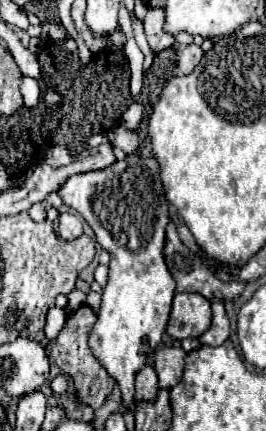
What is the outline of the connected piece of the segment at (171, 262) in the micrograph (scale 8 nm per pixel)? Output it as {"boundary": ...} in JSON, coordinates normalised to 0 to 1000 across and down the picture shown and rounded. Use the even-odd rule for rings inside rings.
{"boundary":[[[643,515],[628,524],[628,561],[620,561],[620,603],[628,603],[628,622],[635,622],[643,640],[665,654],[665,677],[741,677],[741,682],[771,687],[786,701],[801,701],[801,696],[831,696],[838,705],[846,701],[883,701],[914,682],[914,673],[929,664],[929,654],[891,650],[891,636],[898,636],[906,622],[898,617],[861,617],[846,608],[823,608],[823,603],[778,594],[763,580],[741,585],[741,589],[733,585],[718,589],[718,580],[680,561],[680,552],[665,543],[665,524],[673,520],[658,520],[658,515]],[[816,626],[883,640],[883,650],[831,650],[808,636]]]}

